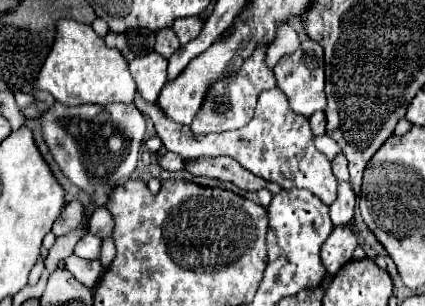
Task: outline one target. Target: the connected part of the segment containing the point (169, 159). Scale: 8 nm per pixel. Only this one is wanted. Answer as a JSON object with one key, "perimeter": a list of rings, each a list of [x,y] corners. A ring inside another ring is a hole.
{"perimeter":[[[166,152],[166,154],[156,154],[156,162],[160,168],[168,170],[168,172],[176,172],[184,168],[184,160],[180,156],[174,156],[174,152]]]}

